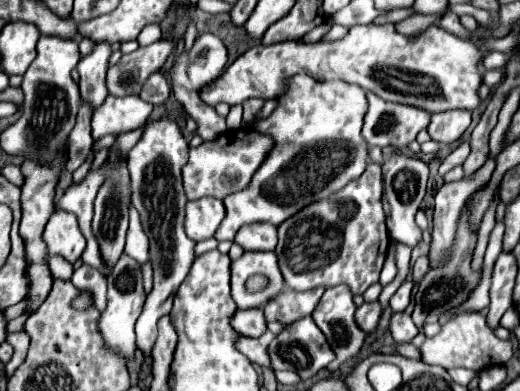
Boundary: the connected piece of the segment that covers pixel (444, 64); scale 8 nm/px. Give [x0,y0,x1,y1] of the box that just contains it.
[200,24,482,114]

